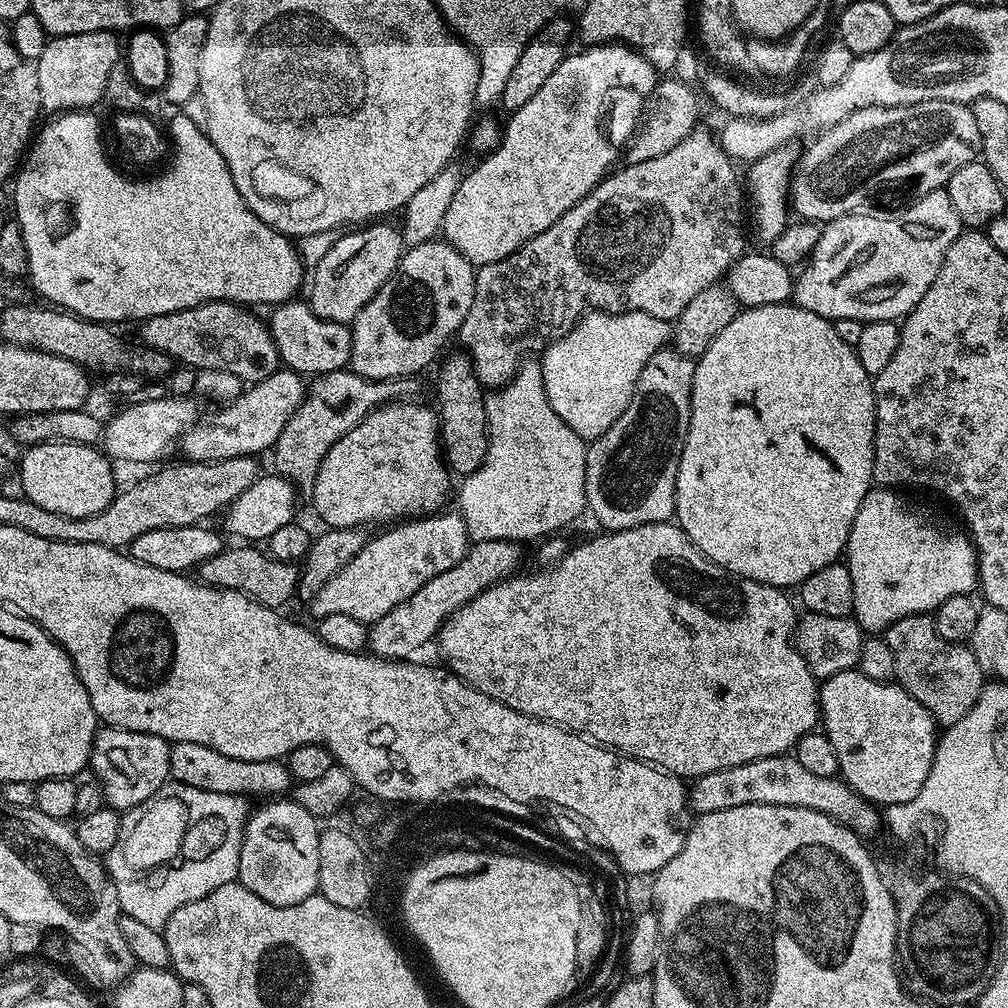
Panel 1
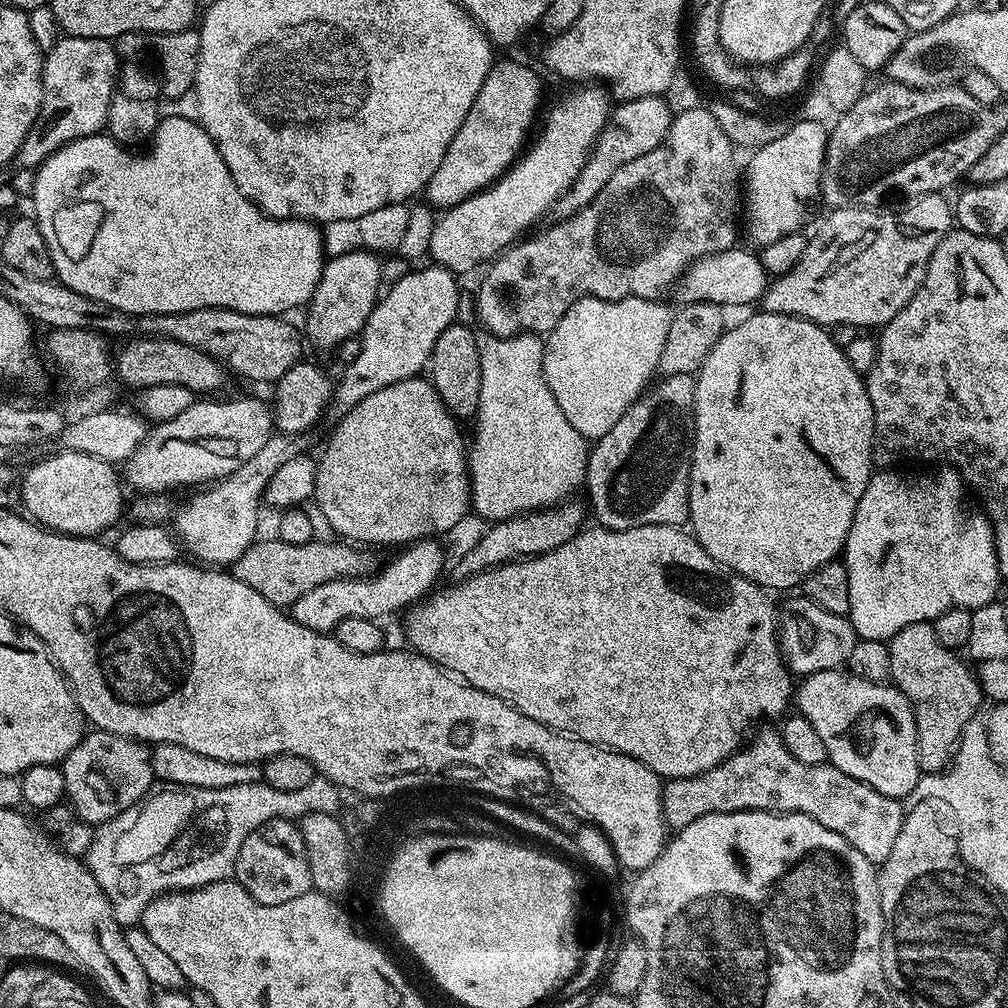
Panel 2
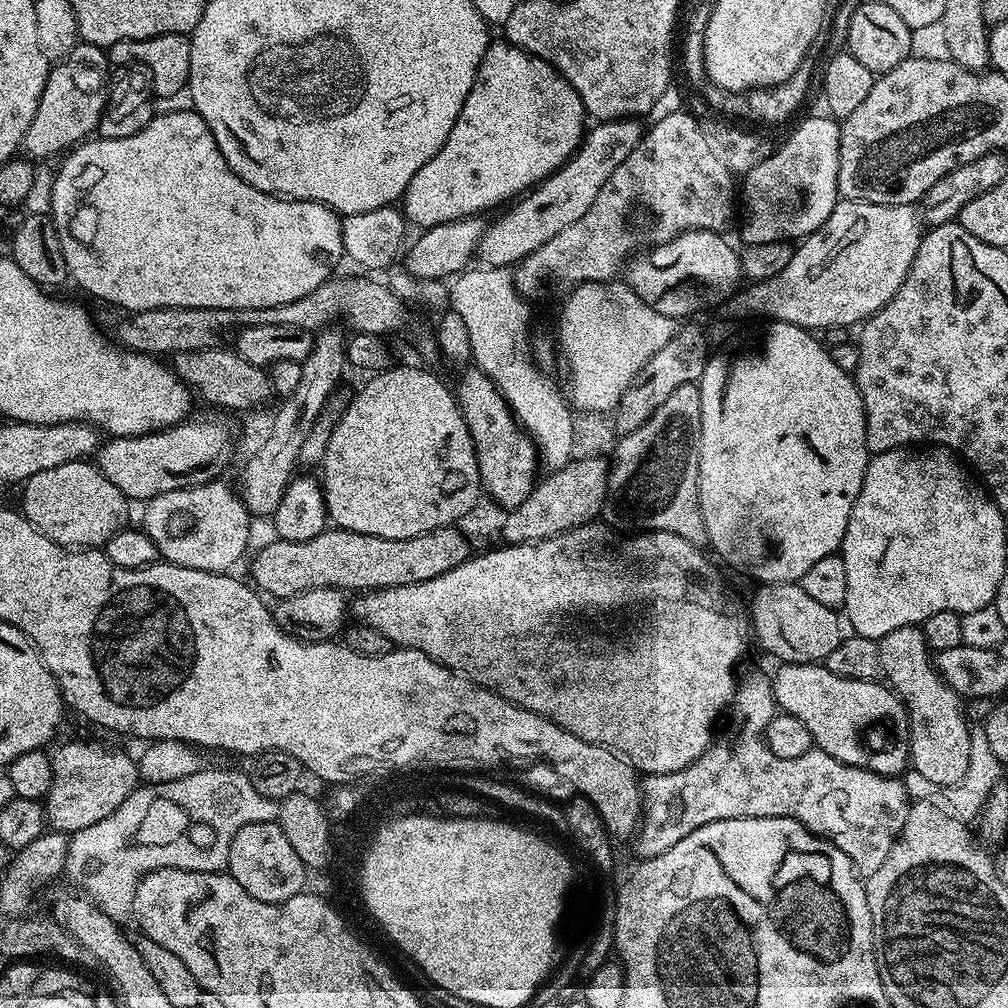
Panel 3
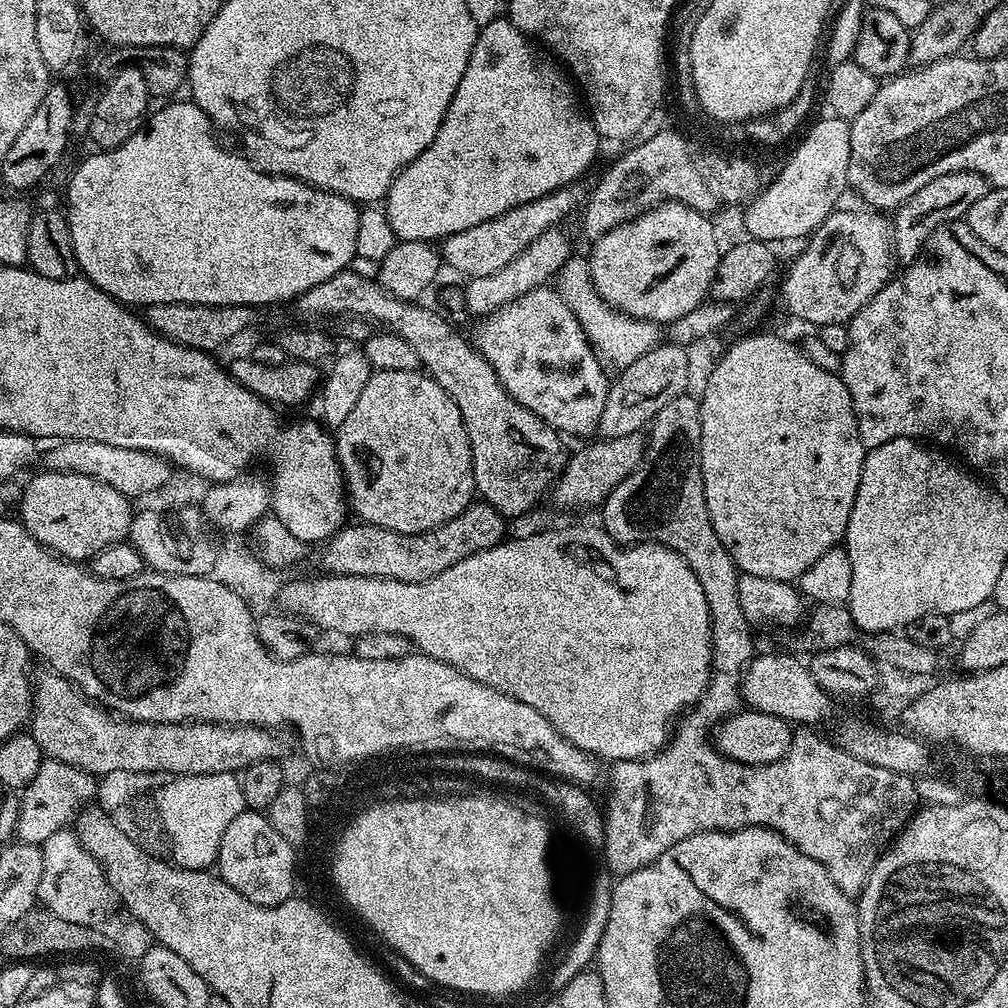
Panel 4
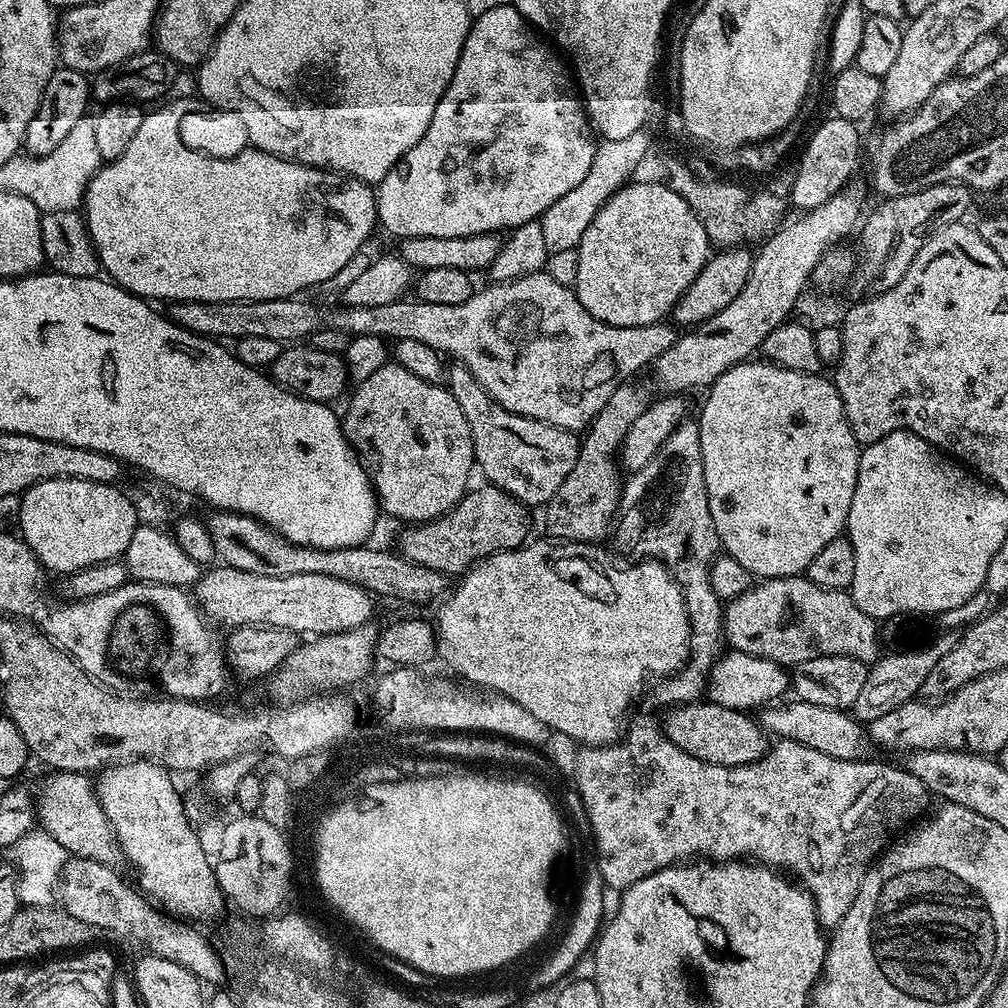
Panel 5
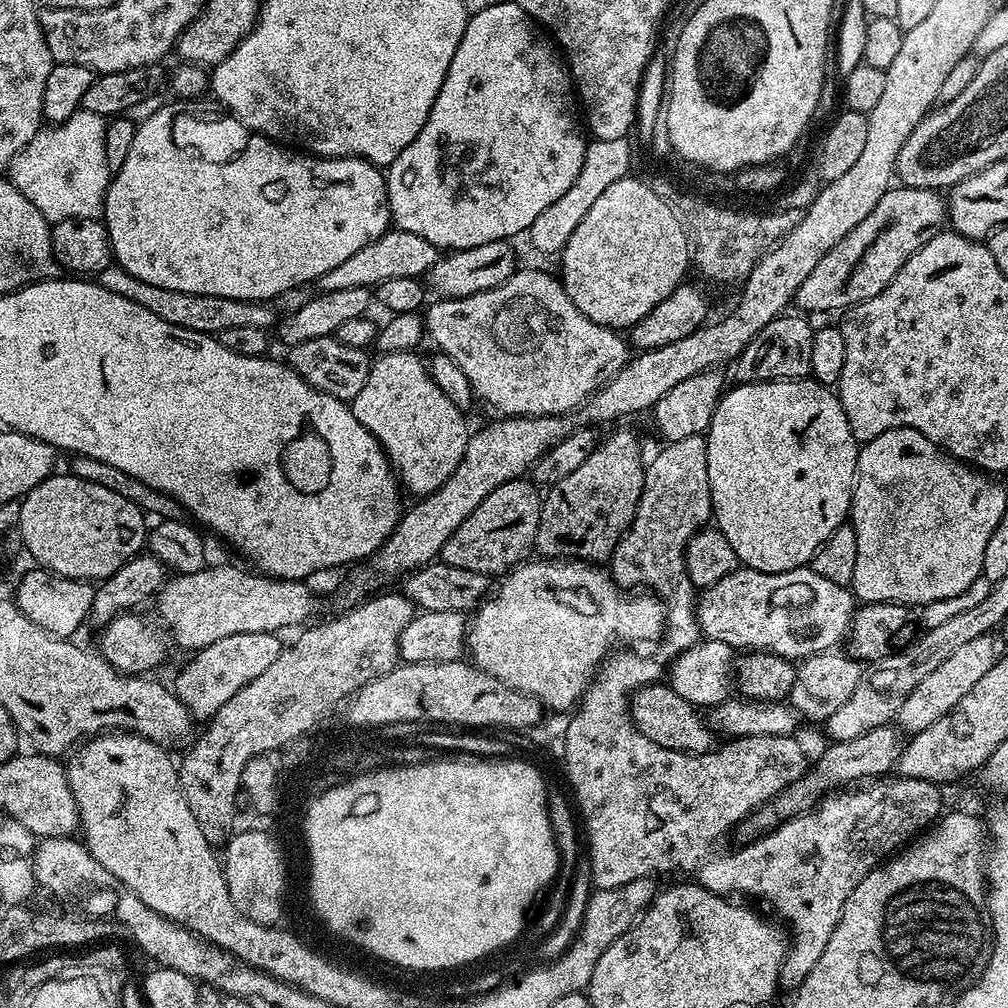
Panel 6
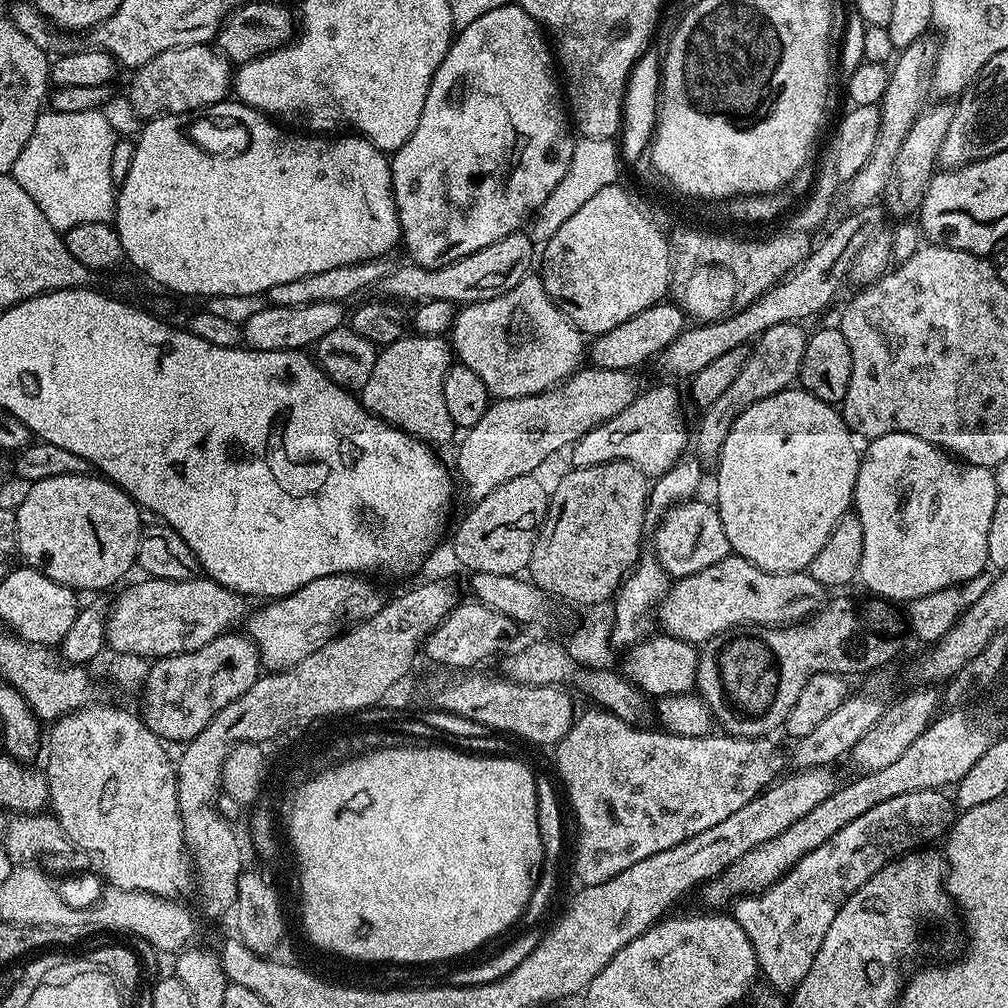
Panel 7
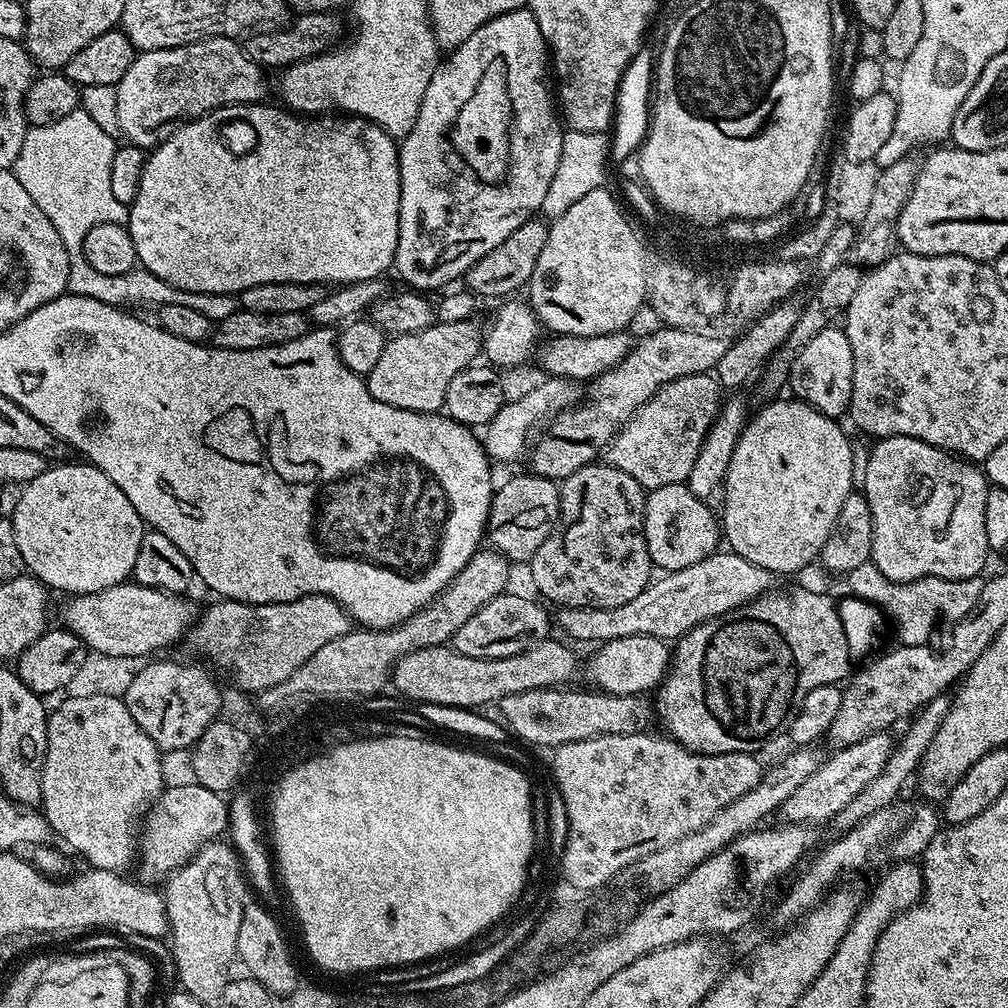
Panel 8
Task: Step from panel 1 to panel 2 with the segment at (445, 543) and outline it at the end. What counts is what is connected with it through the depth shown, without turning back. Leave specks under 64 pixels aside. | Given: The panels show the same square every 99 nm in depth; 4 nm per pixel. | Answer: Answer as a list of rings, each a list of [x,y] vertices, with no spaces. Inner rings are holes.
[[[425,538],[401,547],[397,551],[400,553],[381,572],[376,570],[367,576],[322,582],[322,586],[314,586],[314,590],[302,594],[302,598],[290,606],[290,615],[294,622],[310,630],[332,634],[338,622],[346,618],[379,621],[380,616],[388,616],[399,608],[407,609],[425,599],[437,587],[436,579],[444,568],[444,548],[440,542],[436,538]]]

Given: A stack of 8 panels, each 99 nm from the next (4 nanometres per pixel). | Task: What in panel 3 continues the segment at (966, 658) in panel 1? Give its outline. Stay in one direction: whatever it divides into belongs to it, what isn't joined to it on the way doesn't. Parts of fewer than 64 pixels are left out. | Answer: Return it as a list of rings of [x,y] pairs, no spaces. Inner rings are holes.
[[[899,627],[892,630],[879,642],[879,664],[885,681],[900,697],[905,711],[908,713],[908,744],[909,765],[911,769],[923,778],[927,785],[940,788],[955,789],[969,769],[970,746],[972,745],[971,729],[964,718],[963,697],[957,694],[936,672],[936,667],[930,659],[930,649],[922,633],[921,627]]]

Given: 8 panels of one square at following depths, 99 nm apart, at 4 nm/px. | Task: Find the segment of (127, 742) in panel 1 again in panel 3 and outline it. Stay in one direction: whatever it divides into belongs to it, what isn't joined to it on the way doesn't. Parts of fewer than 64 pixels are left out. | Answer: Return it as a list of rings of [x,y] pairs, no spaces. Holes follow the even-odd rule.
[[[72,740],[57,752],[53,751],[51,757],[52,785],[42,803],[47,827],[53,832],[71,834],[86,830],[86,826],[94,826],[94,822],[102,822],[102,818],[114,814],[114,810],[118,810],[118,806],[122,806],[122,802],[126,802],[126,798],[138,787],[136,760],[108,744],[99,744],[96,740]]]

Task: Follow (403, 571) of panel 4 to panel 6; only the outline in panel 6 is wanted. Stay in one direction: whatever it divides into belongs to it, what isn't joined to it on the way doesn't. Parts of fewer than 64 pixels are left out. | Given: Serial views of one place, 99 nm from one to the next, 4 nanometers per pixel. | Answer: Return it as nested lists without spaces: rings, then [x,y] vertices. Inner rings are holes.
[[[524,478],[511,480],[486,494],[478,510],[474,510],[474,514],[470,514],[470,518],[466,518],[454,534],[450,534],[446,546],[442,546],[439,559],[450,566],[476,571],[489,578],[527,561],[538,534],[542,496],[536,493],[538,488],[535,483],[527,484],[526,481]]]

